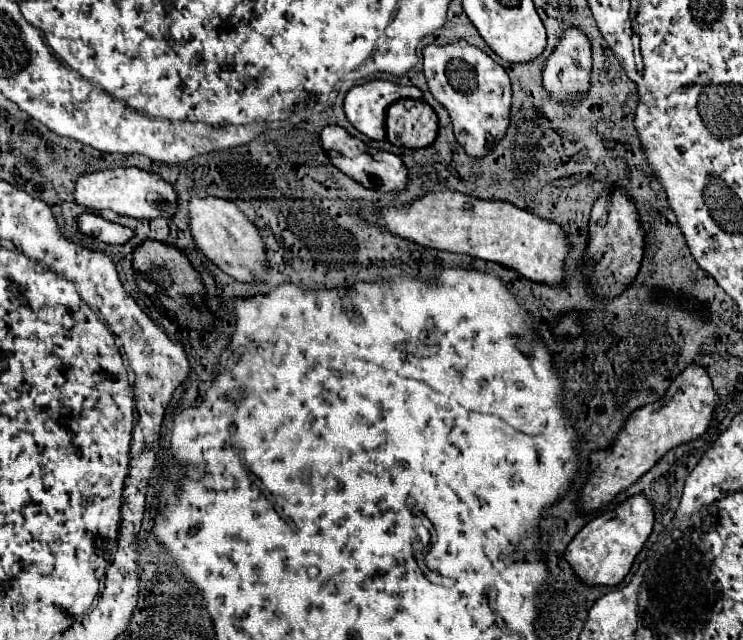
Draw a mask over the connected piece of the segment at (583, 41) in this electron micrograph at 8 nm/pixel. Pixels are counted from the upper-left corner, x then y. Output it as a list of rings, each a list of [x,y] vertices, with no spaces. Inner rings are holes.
[[[567,29],[557,45],[557,49],[547,59],[543,71],[543,87],[557,101],[577,101],[589,91],[591,79],[591,45],[589,39],[579,29]]]

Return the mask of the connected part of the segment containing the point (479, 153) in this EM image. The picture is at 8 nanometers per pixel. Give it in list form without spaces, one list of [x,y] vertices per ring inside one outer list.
[[[457,41],[453,45],[429,45],[423,49],[425,77],[431,95],[449,111],[453,121],[453,131],[459,145],[473,157],[483,157],[487,153],[487,141],[503,139],[509,127],[509,107],[511,107],[511,81],[501,65],[497,65],[481,49]]]

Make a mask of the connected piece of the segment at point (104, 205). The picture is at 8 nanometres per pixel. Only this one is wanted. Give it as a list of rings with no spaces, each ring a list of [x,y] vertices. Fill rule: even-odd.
[[[117,167],[97,173],[87,173],[79,177],[75,185],[75,201],[91,211],[111,209],[119,215],[135,219],[155,219],[155,217],[173,217],[177,213],[177,193],[171,183],[163,181],[157,173],[143,171],[137,167]]]

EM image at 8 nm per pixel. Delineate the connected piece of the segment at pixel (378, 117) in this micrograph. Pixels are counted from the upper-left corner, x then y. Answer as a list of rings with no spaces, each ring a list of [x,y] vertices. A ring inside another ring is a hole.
[[[369,81],[363,85],[355,85],[345,97],[345,115],[349,123],[363,135],[373,141],[385,139],[385,113],[387,107],[399,99],[421,99],[423,93],[413,85],[397,85],[391,81]]]

